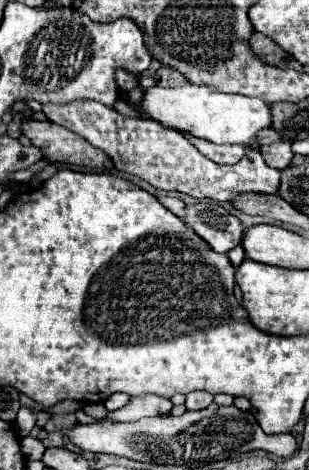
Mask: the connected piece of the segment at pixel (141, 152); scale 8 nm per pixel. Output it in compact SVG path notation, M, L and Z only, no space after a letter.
M79 100L69 104L43 104L43 114L67 130L79 134L95 148L101 148L121 172L133 174L151 186L167 192L183 192L199 200L219 200L231 202L237 194L277 194L279 190L279 170L265 164L263 156L247 148L241 162L233 166L221 166L203 156L181 132L167 130L161 124L147 118L129 118L113 108L107 108L93 100Z

